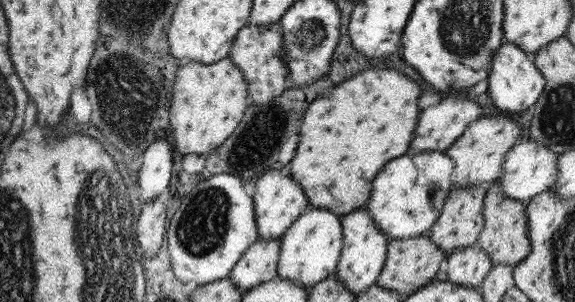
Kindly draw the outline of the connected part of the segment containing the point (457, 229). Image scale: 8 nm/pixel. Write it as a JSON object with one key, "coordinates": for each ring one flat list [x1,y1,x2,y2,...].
{"coordinates":[[473,185,470,187,452,187,445,197,443,207,439,211,439,217,429,228,429,242,444,252,444,256,453,252,455,249,467,248,476,244,479,233,483,229,483,218,481,209,483,209,483,199,486,193,487,185]]}

